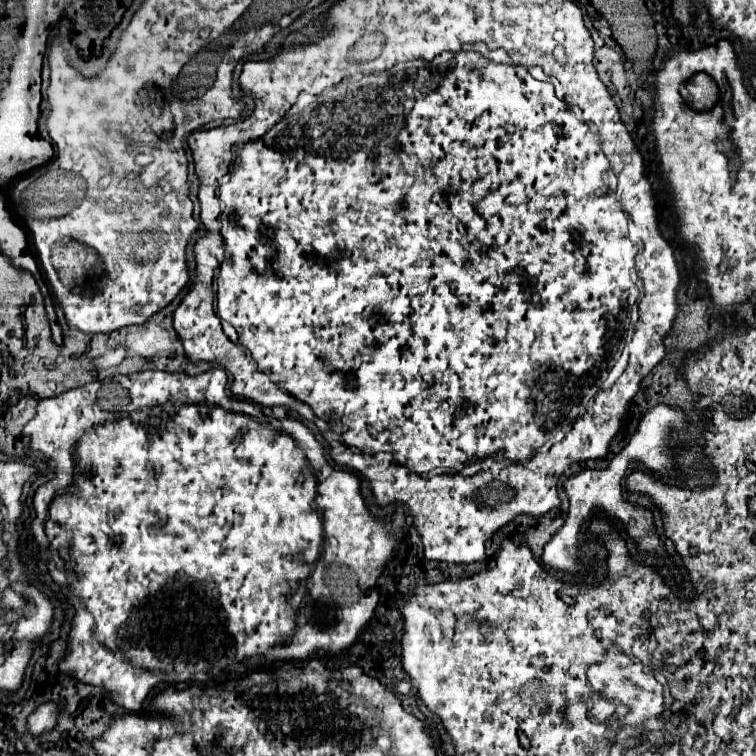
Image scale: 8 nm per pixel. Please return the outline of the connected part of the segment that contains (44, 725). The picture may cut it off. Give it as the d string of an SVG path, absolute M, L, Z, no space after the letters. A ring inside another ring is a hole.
M42 704L36 712L30 714L28 718L28 724L30 724L30 732L34 736L40 736L42 732L50 730L54 724L56 724L56 714L58 714L58 708L56 704Z

